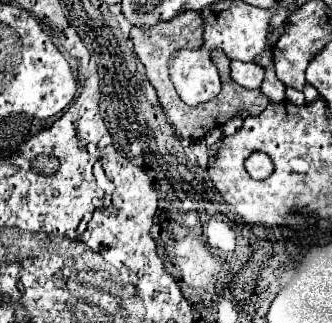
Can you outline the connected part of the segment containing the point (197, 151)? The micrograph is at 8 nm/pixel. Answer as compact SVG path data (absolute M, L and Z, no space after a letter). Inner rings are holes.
M203 140L191 144L191 150L193 150L193 154L197 156L199 166L201 166L201 168L207 168L207 156L209 156L209 154L207 154L207 146L203 144Z

